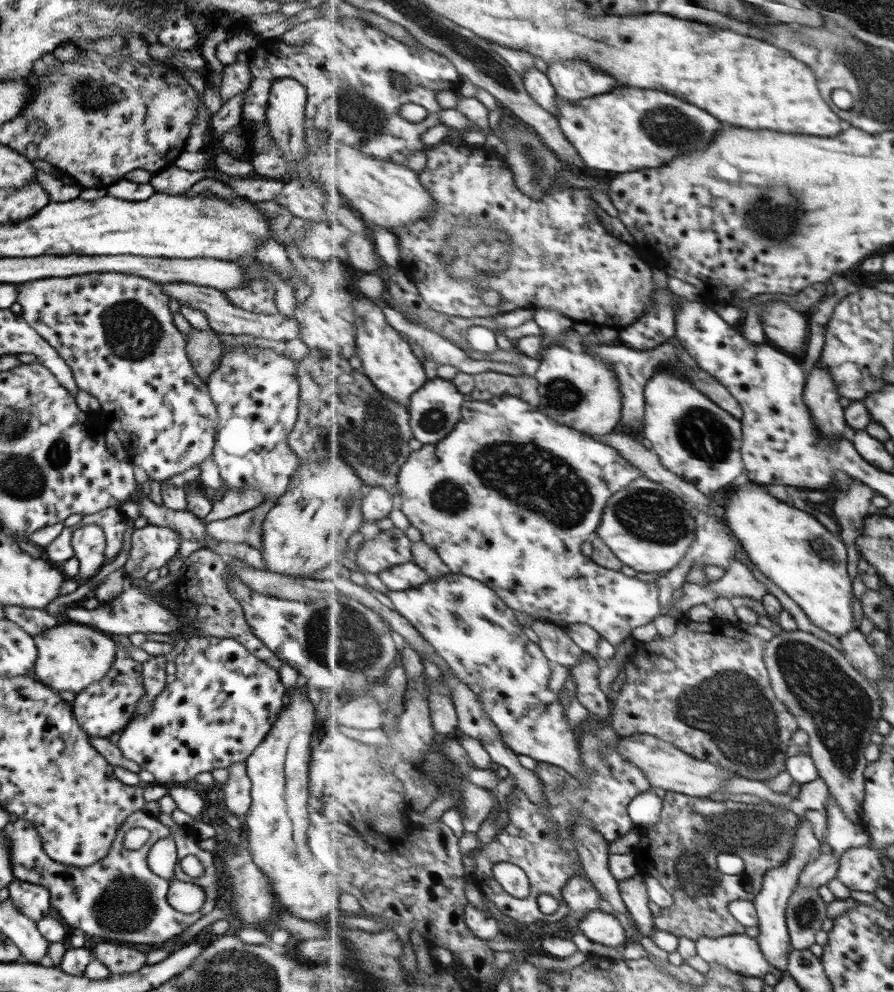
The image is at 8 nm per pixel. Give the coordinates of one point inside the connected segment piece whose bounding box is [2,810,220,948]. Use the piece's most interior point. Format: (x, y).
(118, 898)

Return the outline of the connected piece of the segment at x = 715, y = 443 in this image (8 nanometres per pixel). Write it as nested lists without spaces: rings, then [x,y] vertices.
[[[659,368],[649,379],[646,394],[646,418],[643,437],[652,443],[652,449],[660,456],[661,462],[677,477],[695,485],[707,496],[728,489],[735,478],[739,478],[745,469],[743,446],[743,422],[735,419],[731,413],[719,407],[704,392],[699,391],[689,380],[678,376],[676,372]]]

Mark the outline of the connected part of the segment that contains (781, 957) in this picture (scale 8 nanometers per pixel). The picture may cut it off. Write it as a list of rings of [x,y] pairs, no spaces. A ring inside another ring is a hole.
[[[804,816],[800,819],[799,825],[797,825],[796,842],[795,845],[793,845],[791,859],[789,859],[785,865],[773,868],[766,873],[761,893],[754,901],[760,922],[758,924],[759,934],[756,937],[757,942],[760,942],[761,951],[764,952],[765,959],[769,960],[769,965],[782,972],[788,970],[789,957],[791,957],[793,950],[786,915],[788,902],[800,882],[800,874],[804,872],[808,864],[811,864],[809,863],[809,856],[811,856],[813,851],[819,851],[819,847],[821,846],[821,842],[817,840],[813,828],[811,832],[809,824]]]

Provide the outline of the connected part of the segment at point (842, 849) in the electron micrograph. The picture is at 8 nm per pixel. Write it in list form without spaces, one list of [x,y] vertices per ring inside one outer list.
[[[831,794],[827,804],[828,828],[824,833],[825,844],[832,852],[842,856],[854,847],[871,847],[873,840],[863,824],[847,819],[837,799]]]

